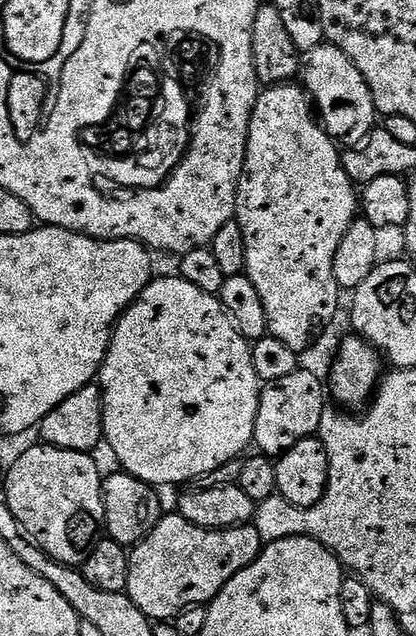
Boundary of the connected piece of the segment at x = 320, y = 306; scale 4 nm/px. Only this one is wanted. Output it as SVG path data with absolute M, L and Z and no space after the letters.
M290 82L287 84L275 84L266 87L260 93L251 114L251 126L247 138L247 150L245 151L245 165L241 181L237 187L237 211L235 219L237 225L243 230L243 238L247 242L247 262L245 263L244 275L255 282L255 290L259 290L259 298L263 298L263 310L267 310L268 335L279 338L286 346L291 346L300 354L306 347L313 343L321 329L332 322L339 302L339 294L342 290L335 282L335 254L347 234L347 230L353 225L359 216L359 192L351 178L341 165L341 152L332 136L325 131L324 127L315 119L314 109L311 107L311 97L300 83Z

